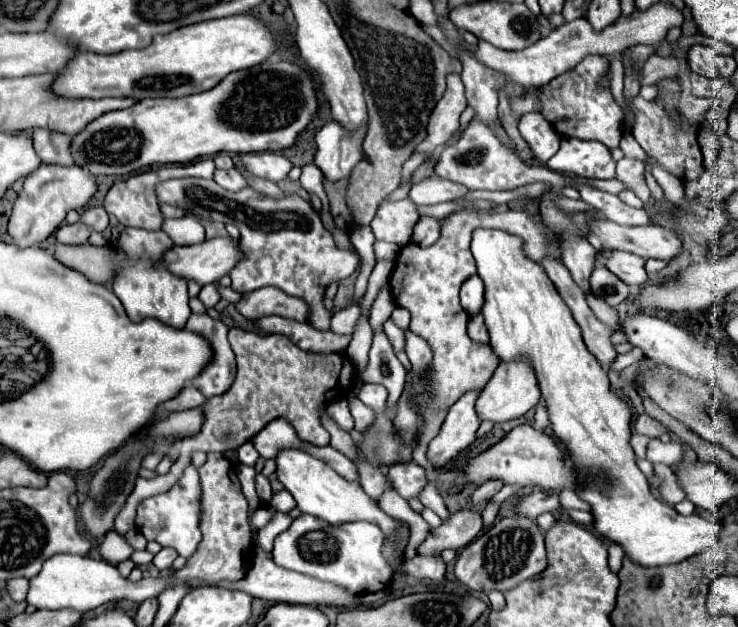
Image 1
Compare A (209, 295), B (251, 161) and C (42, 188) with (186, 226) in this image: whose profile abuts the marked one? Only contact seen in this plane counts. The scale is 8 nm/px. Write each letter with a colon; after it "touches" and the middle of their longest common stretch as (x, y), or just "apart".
A: apart
B: apart
C: apart

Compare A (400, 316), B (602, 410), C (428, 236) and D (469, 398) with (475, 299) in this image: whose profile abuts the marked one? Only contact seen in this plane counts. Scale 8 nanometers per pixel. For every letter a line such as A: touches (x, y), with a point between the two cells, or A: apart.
A: apart
B: touches (483, 290)
C: apart
D: apart

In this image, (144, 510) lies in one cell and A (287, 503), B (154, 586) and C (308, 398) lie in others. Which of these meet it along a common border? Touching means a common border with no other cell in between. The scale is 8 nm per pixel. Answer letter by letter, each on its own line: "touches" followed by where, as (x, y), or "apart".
A: apart
B: apart
C: touches (156, 494)

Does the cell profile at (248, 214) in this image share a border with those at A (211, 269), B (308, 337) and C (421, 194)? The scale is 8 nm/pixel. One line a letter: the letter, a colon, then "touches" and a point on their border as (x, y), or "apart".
A: touches (240, 260)
B: touches (317, 327)
C: apart

